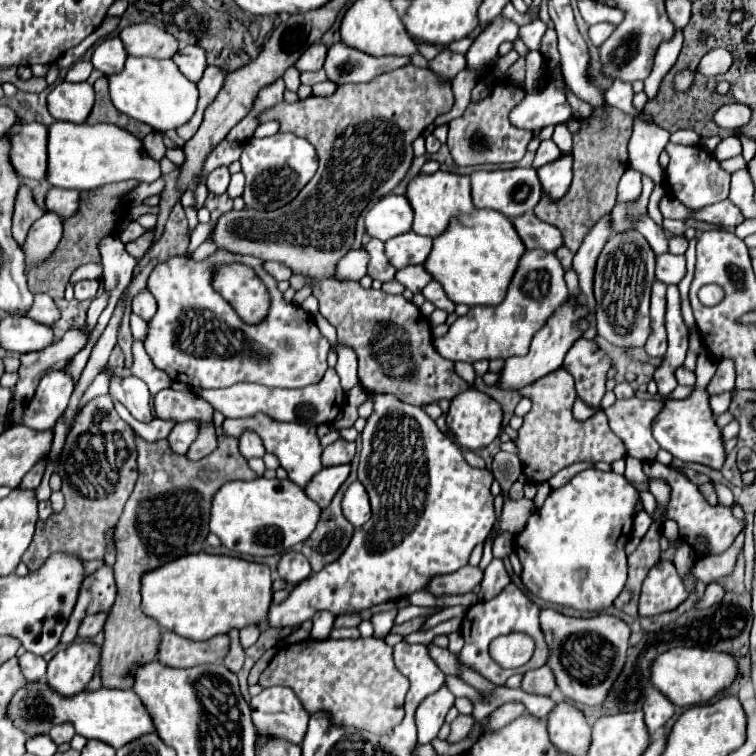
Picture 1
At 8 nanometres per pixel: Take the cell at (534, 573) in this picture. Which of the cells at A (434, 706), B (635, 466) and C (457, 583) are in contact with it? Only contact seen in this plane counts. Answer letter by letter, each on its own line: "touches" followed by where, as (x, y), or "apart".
A: apart
B: touches (628, 479)
C: apart

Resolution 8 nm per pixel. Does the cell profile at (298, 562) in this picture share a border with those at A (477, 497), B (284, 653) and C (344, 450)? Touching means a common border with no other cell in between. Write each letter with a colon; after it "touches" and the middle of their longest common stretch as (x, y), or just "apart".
A: touches (302, 579)
B: apart
C: apart

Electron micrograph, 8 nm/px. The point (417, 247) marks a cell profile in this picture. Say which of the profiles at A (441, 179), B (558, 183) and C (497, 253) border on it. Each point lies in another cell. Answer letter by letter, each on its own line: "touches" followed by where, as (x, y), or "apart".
A: touches (421, 235)
B: apart
C: touches (429, 252)

